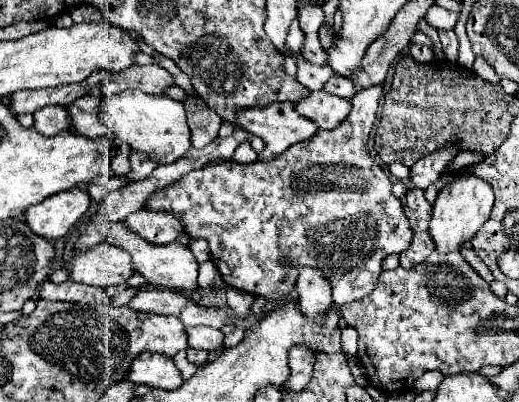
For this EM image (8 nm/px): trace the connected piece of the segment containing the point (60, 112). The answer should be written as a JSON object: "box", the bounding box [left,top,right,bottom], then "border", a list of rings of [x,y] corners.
{"box":[35,106,71,136],"border":[[[47,106],[35,112],[35,124],[37,130],[41,130],[43,136],[53,136],[63,130],[71,130],[67,110],[63,106]]]}

